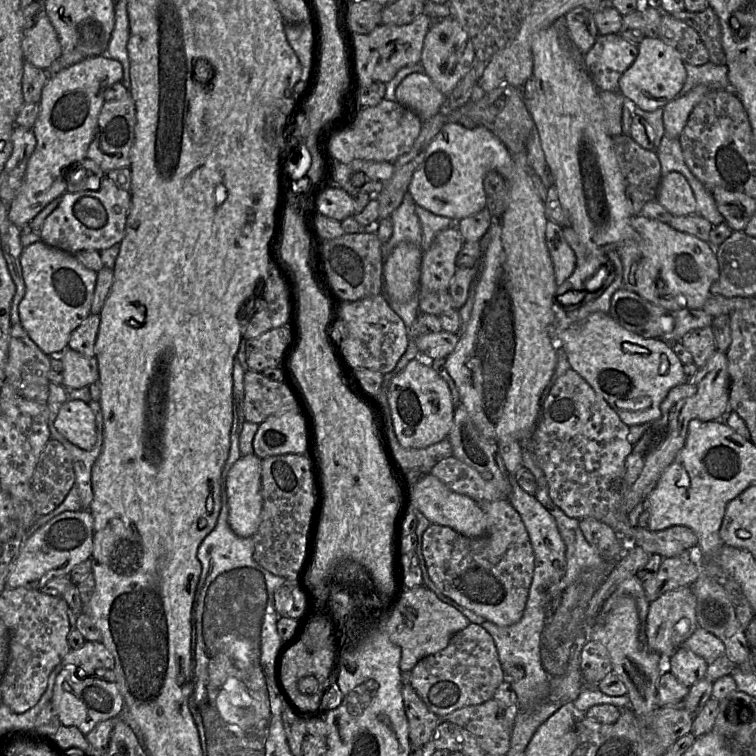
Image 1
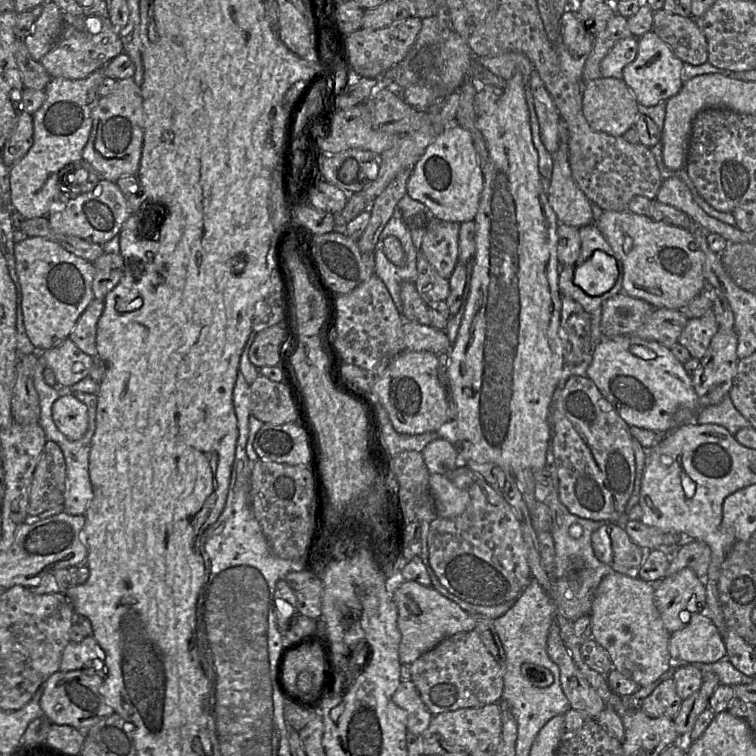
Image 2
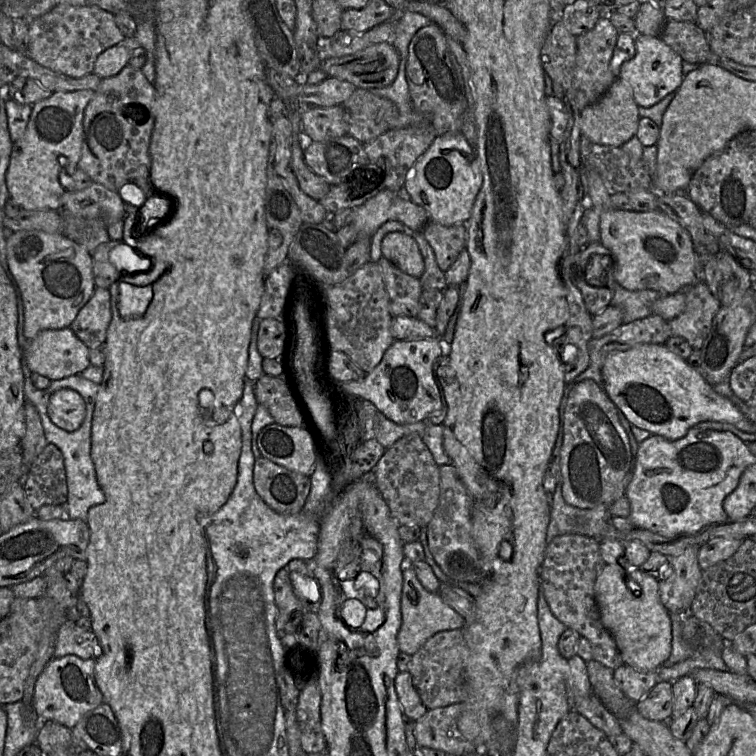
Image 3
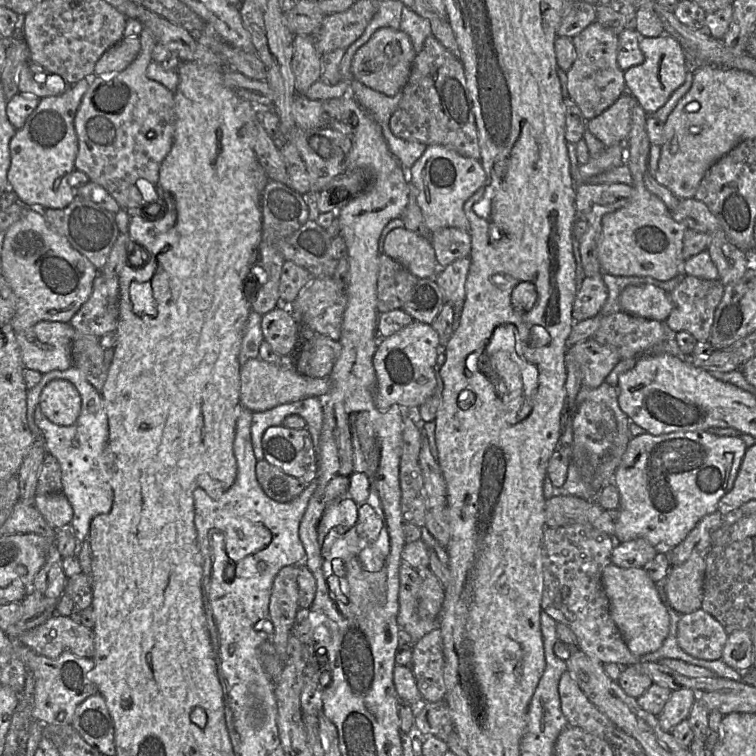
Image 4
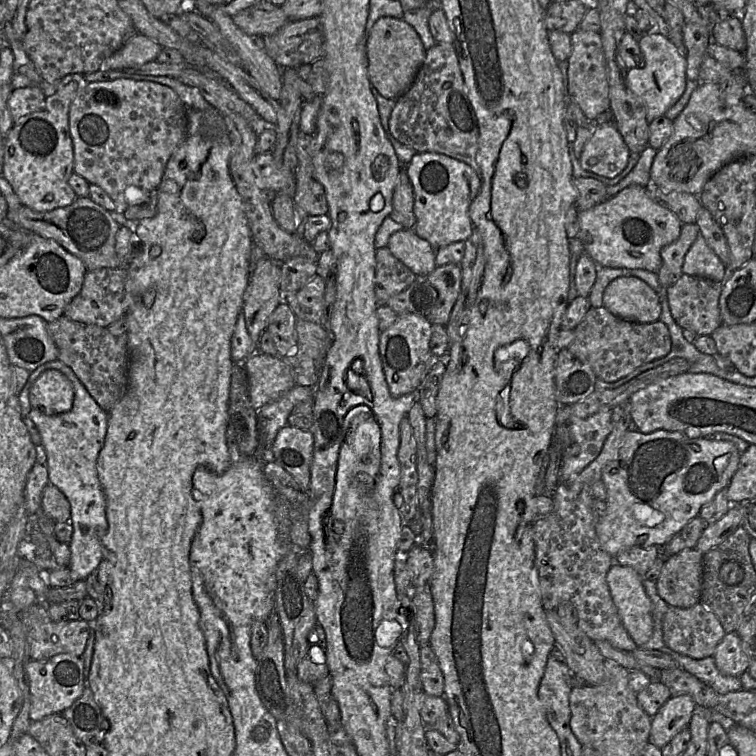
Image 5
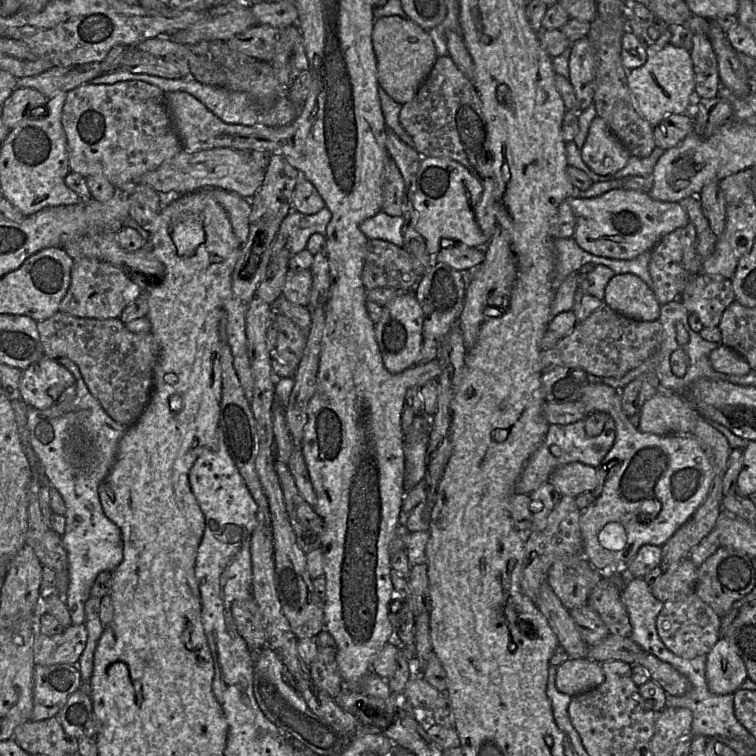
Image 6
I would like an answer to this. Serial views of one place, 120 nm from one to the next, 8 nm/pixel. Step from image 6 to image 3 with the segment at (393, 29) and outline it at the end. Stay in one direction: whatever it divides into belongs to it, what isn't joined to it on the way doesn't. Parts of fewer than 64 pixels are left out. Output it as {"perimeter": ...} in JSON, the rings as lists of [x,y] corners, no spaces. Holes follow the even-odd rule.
{"perimeter":[[[381,42],[340,58],[323,58],[319,69],[366,90],[391,85],[397,77],[399,54],[393,44]]]}

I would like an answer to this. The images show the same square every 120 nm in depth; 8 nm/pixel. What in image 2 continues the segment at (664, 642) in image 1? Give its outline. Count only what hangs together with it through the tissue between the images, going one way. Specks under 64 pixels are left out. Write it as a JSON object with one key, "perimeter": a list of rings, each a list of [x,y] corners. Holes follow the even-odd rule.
{"perimeter":[[[690,568],[658,580],[654,602],[669,633],[689,624],[694,614],[706,606],[706,588]]]}

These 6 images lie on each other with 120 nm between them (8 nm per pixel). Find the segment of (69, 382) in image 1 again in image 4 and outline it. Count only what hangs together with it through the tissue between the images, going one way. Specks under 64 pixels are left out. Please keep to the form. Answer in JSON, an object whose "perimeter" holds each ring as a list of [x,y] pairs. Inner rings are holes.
{"perimeter":[[[41,321],[17,332],[16,340],[25,369],[45,374],[73,366],[71,342],[75,329],[69,323]]]}

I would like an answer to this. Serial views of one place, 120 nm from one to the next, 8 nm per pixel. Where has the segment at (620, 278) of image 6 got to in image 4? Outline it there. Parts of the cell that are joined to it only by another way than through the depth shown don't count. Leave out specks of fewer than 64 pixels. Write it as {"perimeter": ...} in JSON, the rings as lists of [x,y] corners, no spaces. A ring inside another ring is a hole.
{"perimeter":[[[651,284],[625,287],[619,304],[621,312],[660,322],[665,321],[672,310],[669,292]]]}

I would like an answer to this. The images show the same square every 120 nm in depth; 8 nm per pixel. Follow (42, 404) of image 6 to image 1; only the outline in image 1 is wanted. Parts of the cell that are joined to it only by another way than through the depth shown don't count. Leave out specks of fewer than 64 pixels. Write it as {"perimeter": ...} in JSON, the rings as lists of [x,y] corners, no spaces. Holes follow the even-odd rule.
{"perimeter":[[[81,400],[65,401],[59,408],[54,426],[67,441],[80,449],[90,450],[97,441],[94,413],[88,403]]]}

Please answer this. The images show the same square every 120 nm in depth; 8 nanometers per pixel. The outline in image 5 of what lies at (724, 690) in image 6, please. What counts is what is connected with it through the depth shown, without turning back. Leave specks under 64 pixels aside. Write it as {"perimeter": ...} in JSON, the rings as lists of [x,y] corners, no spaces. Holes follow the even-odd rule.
{"perimeter":[[[736,632],[726,633],[713,654],[720,673],[727,676],[739,676],[748,670],[749,660]]]}

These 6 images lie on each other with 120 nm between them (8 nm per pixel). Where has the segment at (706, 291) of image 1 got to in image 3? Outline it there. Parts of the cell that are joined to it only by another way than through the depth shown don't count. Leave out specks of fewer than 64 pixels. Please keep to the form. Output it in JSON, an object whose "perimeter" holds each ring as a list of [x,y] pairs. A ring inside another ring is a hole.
{"perimeter":[[[582,168],[589,195],[600,215],[600,243],[612,254],[613,278],[630,291],[655,290],[673,294],[696,279],[696,260],[689,233],[663,211],[636,212],[613,209],[610,195],[594,168]]]}

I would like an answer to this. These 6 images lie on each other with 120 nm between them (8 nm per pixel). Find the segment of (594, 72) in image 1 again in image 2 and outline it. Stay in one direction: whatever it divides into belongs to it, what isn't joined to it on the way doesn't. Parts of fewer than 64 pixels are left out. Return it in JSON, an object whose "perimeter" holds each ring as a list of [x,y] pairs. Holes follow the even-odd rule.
{"perimeter":[[[631,36],[618,41],[600,65],[601,78],[623,78],[623,69],[637,56],[638,38]]]}

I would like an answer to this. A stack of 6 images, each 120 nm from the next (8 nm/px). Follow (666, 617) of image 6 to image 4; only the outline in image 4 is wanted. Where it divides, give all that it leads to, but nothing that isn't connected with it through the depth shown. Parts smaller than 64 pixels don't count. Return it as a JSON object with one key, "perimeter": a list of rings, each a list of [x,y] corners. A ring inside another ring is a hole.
{"perimeter":[[[702,609],[680,615],[676,636],[678,646],[694,658],[721,659],[728,640],[721,623]]]}

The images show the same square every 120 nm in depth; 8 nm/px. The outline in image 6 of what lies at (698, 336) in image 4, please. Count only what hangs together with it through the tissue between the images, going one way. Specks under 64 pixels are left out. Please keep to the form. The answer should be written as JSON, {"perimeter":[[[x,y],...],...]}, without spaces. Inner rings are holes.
{"perimeter":[[[699,273],[686,280],[683,290],[673,301],[681,302],[689,313],[696,314],[704,328],[713,328],[718,326],[723,312],[735,301],[735,297],[731,280]]]}

